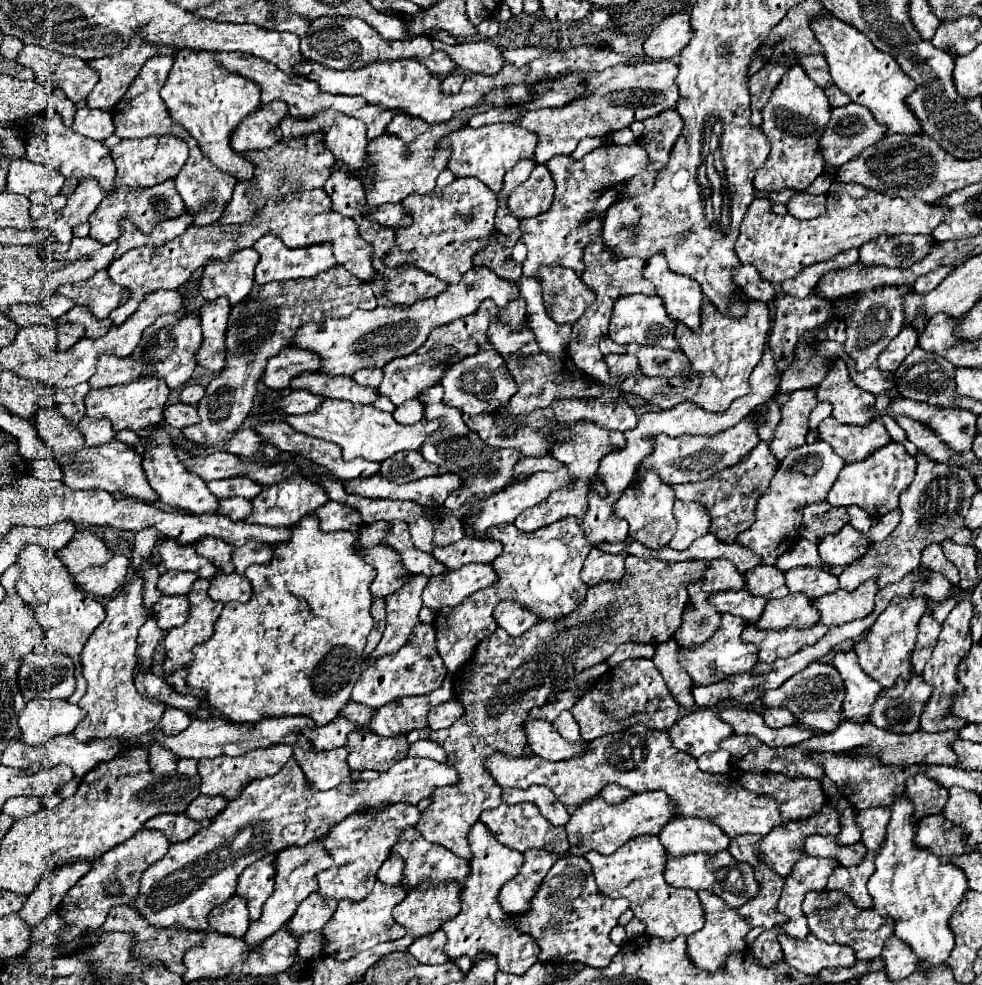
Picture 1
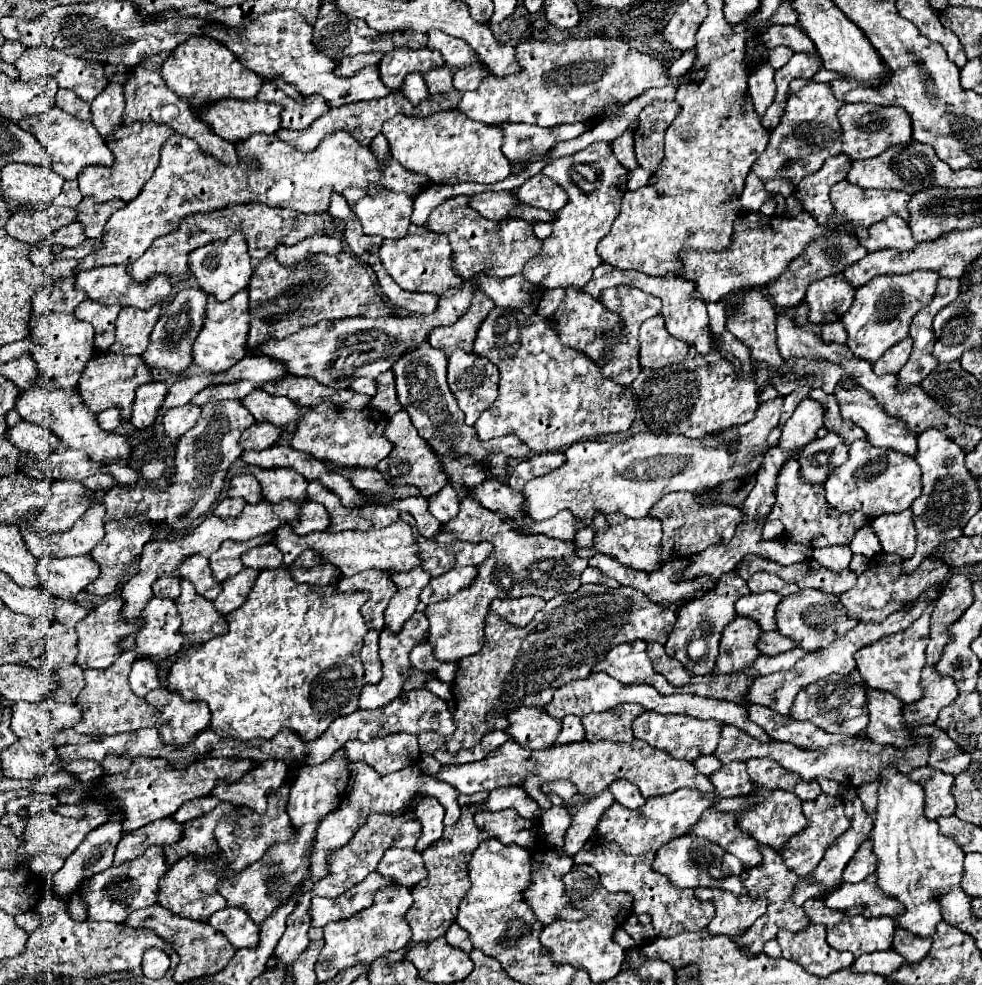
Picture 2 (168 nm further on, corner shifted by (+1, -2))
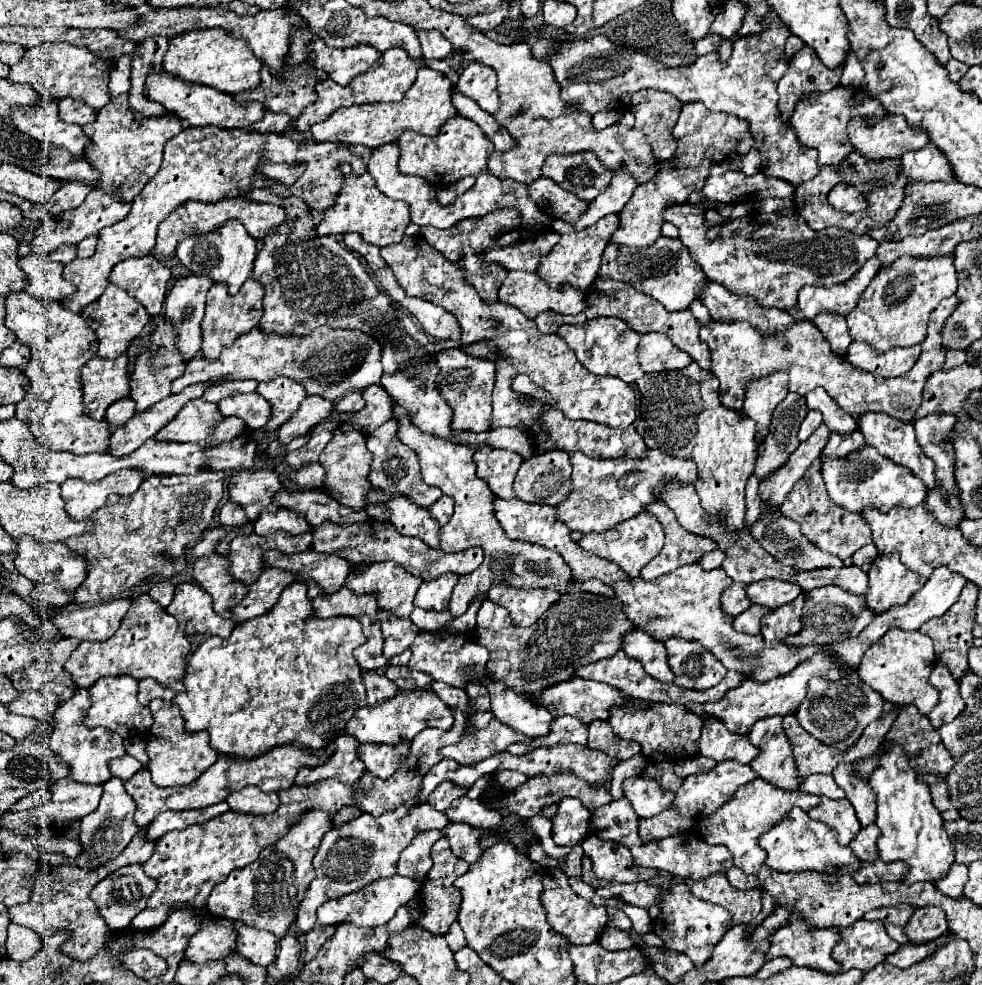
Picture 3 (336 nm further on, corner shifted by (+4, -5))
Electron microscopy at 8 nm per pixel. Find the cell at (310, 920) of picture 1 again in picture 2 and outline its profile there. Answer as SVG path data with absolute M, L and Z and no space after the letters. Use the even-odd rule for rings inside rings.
M373 872L363 882L353 886L353 890L347 890L339 898L319 898L319 896L315 896L311 900L311 908L309 908L311 926L321 928L321 926L325 926L333 920L351 918L353 912L357 914L365 906L371 906L375 890L379 890L383 886L389 886L389 884L391 882L387 878L381 878L377 872Z

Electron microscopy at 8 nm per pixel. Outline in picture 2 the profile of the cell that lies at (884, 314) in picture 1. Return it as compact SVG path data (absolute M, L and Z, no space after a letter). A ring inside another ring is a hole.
M917 270L913 274L901 276L881 276L873 278L873 282L861 286L851 302L851 308L841 316L841 324L845 326L849 340L847 346L851 352L867 362L877 362L881 354L885 354L893 344L901 342L909 334L909 324L917 310L933 298L933 286L937 284L937 272Z

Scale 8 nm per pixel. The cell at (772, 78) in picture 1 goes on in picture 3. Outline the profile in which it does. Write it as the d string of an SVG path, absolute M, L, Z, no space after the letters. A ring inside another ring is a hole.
M808 47L800 49L790 59L790 69L778 83L782 119L792 117L794 107L798 105L798 101L804 99L804 95L820 93L820 91L824 93L838 87L840 75L842 75L842 65L836 69L828 69L816 57L814 49Z

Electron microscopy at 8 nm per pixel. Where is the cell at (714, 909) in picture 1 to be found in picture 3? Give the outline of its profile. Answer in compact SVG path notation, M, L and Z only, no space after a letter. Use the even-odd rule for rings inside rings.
M714 873L702 881L684 881L688 889L704 901L710 901L714 905L722 905L732 913L734 925L752 921L760 909L762 909L762 889L750 889L750 891L738 891L734 889L724 873Z

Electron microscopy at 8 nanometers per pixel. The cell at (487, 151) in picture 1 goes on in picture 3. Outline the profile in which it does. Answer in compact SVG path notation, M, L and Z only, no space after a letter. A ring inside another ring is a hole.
M454 117L450 119L438 137L426 137L418 133L404 133L398 139L400 147L400 171L406 175L418 175L434 187L452 185L466 175L478 175L488 165L488 157L494 151L494 143L484 135L484 131L470 119Z

